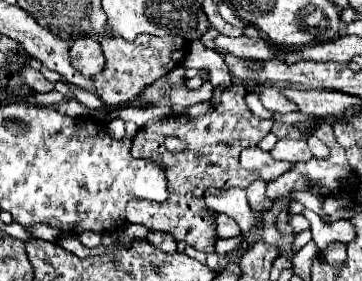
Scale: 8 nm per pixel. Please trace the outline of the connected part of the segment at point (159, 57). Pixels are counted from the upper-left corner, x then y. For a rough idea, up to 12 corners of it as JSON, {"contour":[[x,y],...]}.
{"contour":[[96,36],[106,66],[92,76],[110,108],[144,88],[186,56],[172,36]]}

